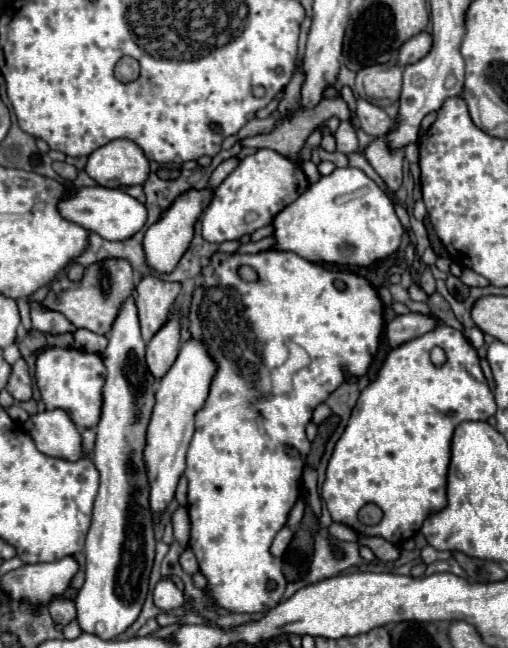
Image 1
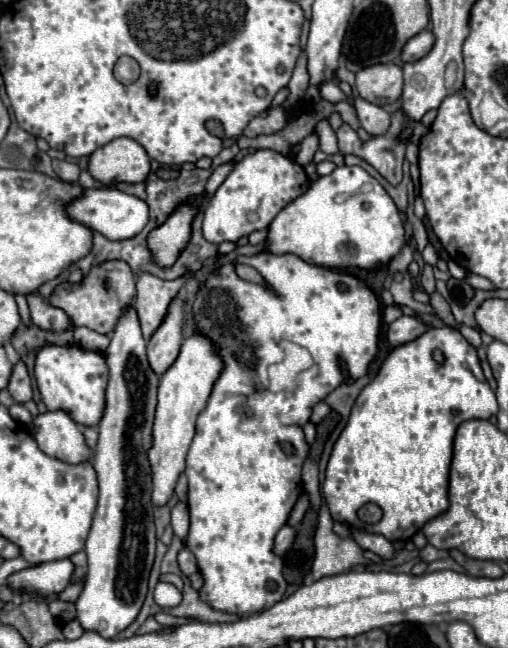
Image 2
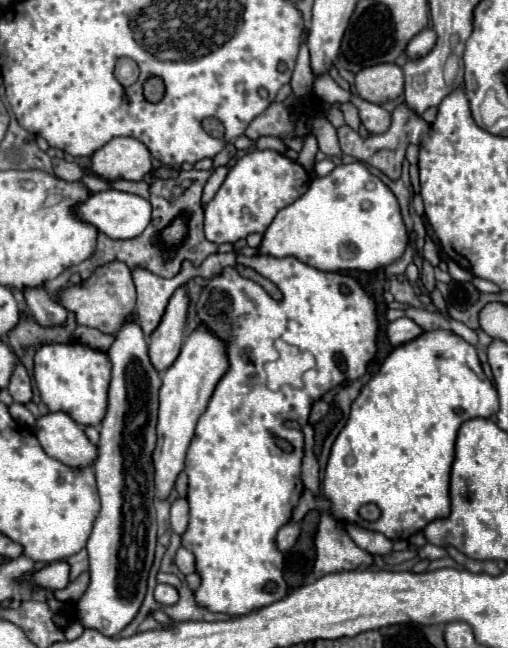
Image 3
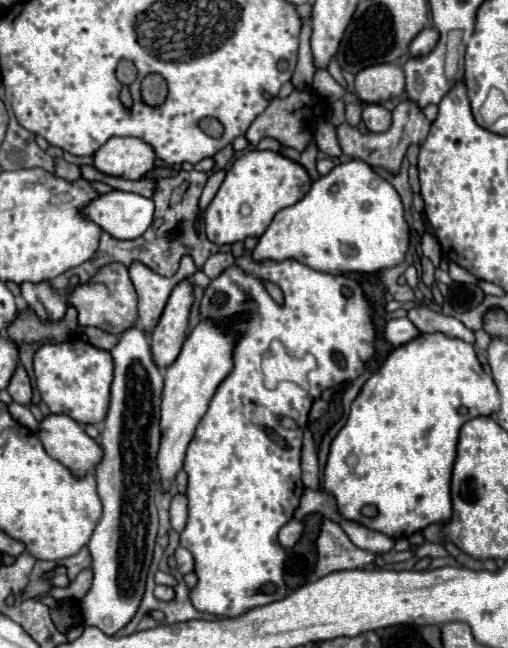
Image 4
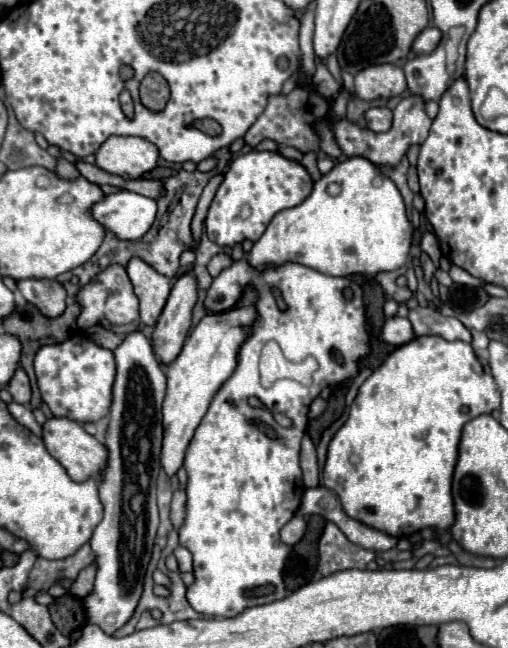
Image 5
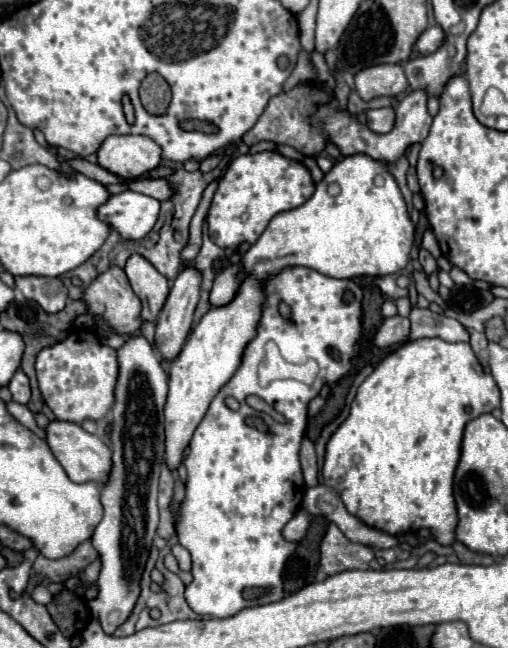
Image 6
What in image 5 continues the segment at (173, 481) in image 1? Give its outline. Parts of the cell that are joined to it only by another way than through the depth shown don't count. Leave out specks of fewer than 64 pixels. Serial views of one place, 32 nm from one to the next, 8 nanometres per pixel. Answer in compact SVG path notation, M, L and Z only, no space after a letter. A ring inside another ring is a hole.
M246 290L240 304L232 312L224 312L224 316L204 316L186 338L178 358L166 368L166 398L162 404L164 438L160 452L160 468L168 478L172 478L180 470L184 462L184 452L202 416L206 414L210 400L236 368L236 352L246 340L248 328L256 318L254 302L256 294L252 290Z

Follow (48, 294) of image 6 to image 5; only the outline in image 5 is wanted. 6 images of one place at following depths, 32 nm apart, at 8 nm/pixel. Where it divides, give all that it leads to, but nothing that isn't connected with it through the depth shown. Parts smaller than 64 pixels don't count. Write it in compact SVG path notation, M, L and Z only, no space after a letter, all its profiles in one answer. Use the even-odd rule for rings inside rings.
M22 280L18 290L46 318L58 318L66 310L66 292L56 280Z

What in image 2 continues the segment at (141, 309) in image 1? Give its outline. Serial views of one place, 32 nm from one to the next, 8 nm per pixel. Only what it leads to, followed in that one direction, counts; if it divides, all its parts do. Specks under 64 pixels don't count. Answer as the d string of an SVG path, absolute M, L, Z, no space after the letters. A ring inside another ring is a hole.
M138 274L136 280L136 298L134 308L138 312L138 320L142 326L144 340L150 340L150 336L158 330L158 326L164 322L168 308L188 276L180 280L160 280L152 274Z

